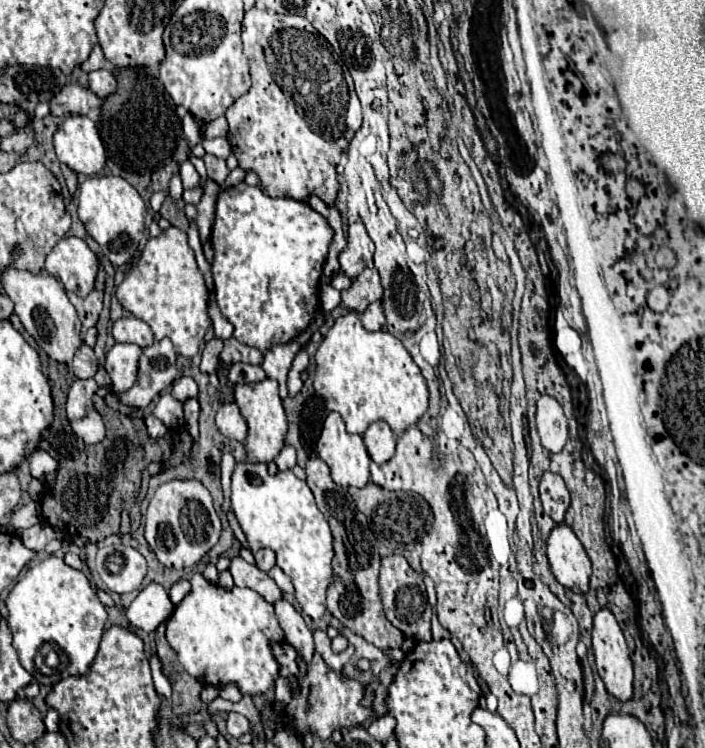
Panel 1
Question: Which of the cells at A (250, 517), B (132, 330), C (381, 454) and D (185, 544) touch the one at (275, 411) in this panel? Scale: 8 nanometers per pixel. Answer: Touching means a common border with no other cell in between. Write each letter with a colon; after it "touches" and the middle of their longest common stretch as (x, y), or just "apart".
A: touches (257, 462)
B: apart
C: apart
D: apart

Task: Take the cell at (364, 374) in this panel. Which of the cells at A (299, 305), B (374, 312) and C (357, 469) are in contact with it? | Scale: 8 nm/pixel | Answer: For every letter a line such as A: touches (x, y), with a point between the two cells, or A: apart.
A: apart
B: touches (367, 329)
C: touches (344, 424)

